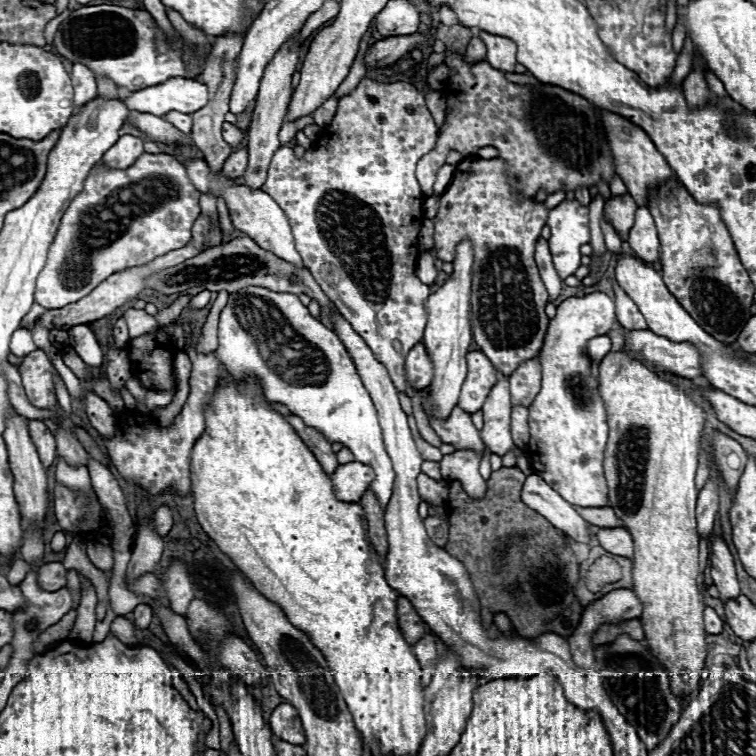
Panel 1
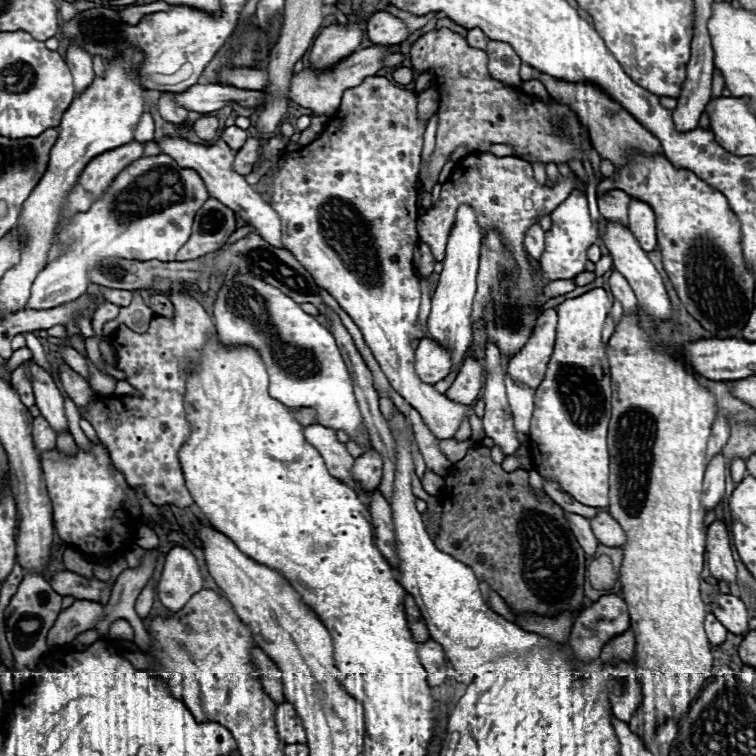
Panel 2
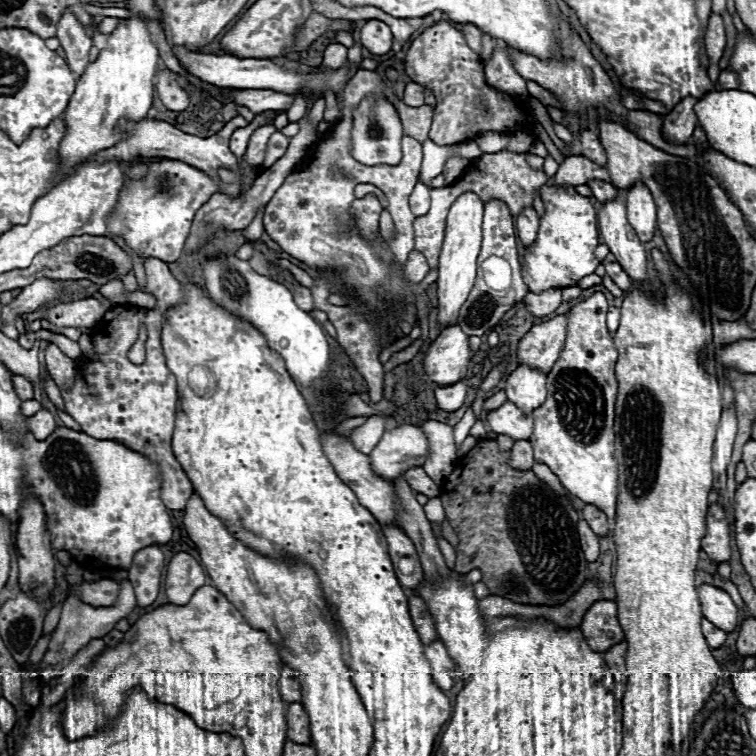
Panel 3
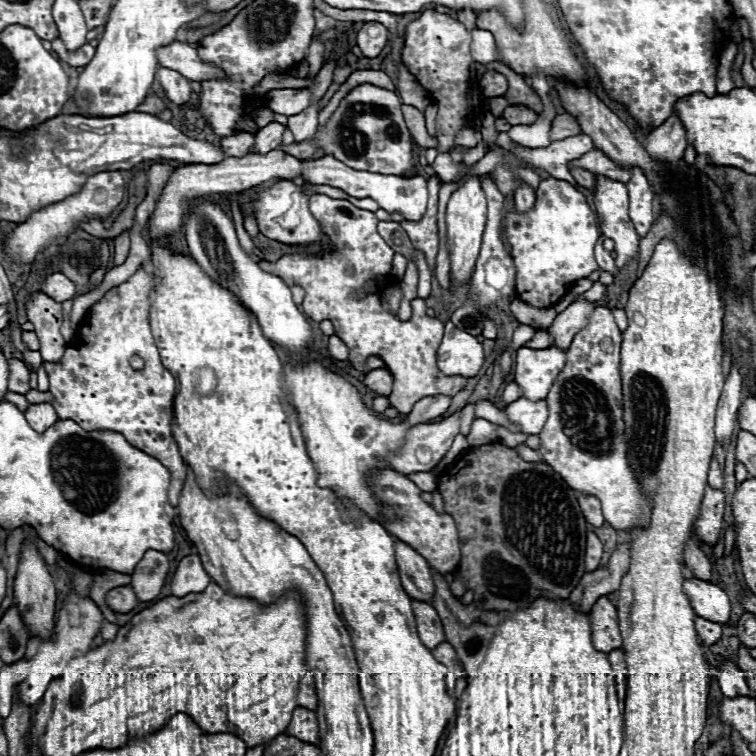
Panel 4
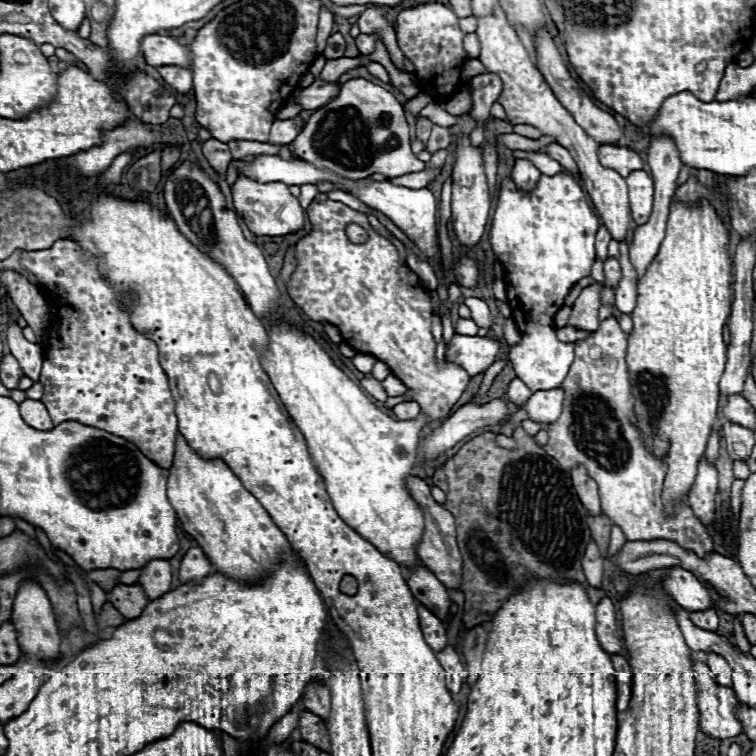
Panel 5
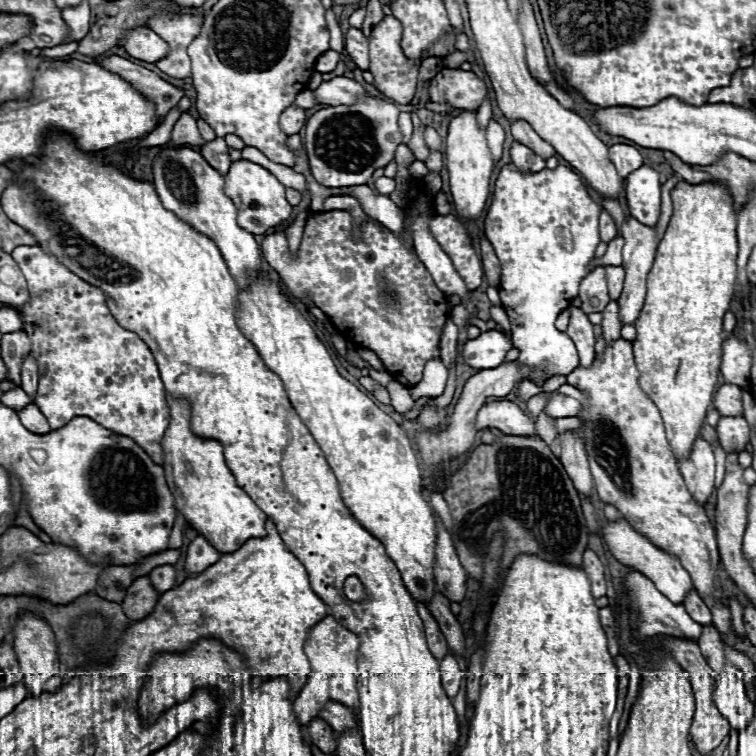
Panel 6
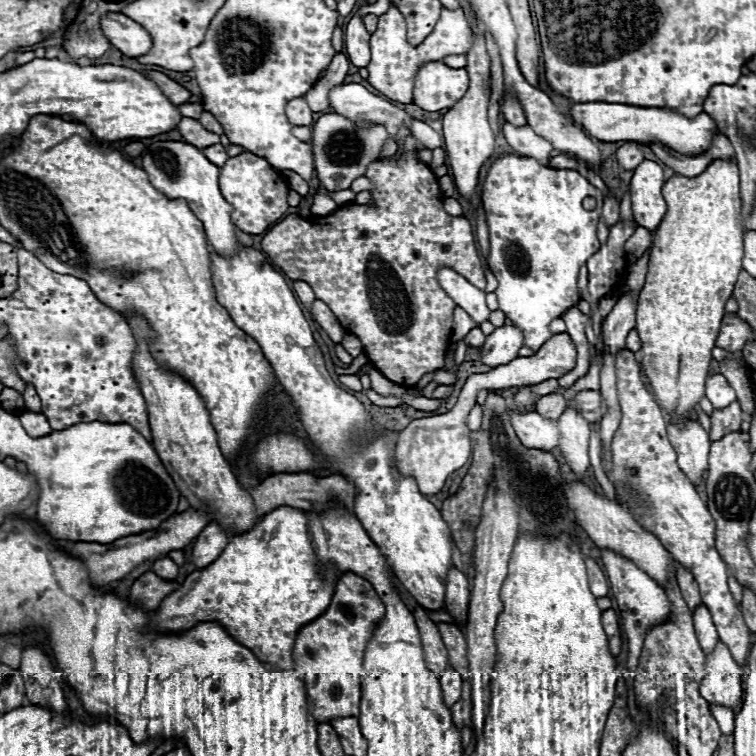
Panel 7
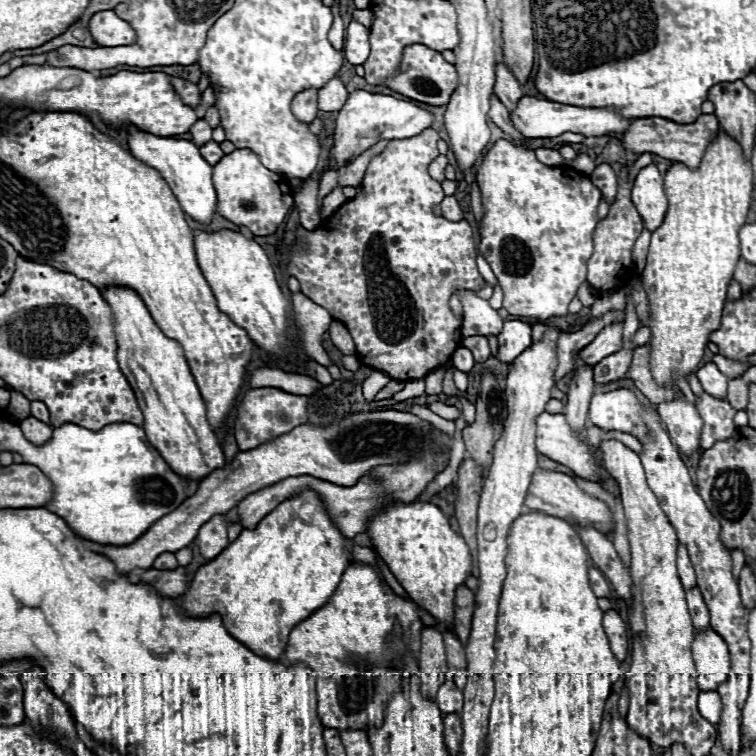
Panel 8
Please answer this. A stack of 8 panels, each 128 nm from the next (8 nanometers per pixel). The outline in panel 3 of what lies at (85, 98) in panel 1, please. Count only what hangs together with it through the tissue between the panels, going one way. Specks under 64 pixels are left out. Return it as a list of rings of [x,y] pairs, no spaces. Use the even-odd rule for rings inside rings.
[[[66,8],[56,24],[56,38],[66,52],[68,66],[74,74],[82,74],[88,66],[88,50],[92,48],[92,38],[86,34],[84,24]]]

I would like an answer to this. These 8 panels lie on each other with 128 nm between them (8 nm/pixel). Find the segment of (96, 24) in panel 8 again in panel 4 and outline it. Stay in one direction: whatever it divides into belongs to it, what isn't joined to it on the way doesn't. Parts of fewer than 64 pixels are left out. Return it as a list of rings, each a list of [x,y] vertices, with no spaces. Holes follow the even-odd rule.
[[[170,42],[166,46],[160,46],[156,50],[158,56],[158,64],[172,68],[176,72],[180,72],[184,78],[200,82],[202,78],[224,78],[222,70],[218,70],[212,64],[206,64],[198,58],[196,48],[192,48],[188,42]]]

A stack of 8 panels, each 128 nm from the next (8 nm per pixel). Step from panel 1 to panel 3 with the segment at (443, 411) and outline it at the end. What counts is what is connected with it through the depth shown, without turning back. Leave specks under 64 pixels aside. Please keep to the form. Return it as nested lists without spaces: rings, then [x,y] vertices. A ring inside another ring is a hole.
[[[466,192],[454,200],[454,204],[448,210],[446,216],[446,236],[440,252],[440,272],[438,272],[438,324],[442,326],[452,326],[458,318],[458,310],[462,302],[466,302],[474,278],[476,278],[476,258],[480,252],[480,242],[482,242],[482,212],[484,212],[484,202],[474,194]]]

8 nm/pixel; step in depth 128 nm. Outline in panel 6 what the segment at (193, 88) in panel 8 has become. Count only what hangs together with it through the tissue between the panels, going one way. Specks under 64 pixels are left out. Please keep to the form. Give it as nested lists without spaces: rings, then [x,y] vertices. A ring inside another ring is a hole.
[[[112,56],[100,62],[100,66],[104,66],[106,70],[126,78],[132,86],[136,86],[142,94],[146,94],[146,98],[150,98],[154,104],[158,104],[158,118],[164,118],[168,114],[168,110],[172,106],[176,106],[180,102],[180,98],[184,96],[184,92],[172,84],[168,84],[166,80],[162,80],[158,74],[154,74],[148,68],[136,66],[126,58],[120,56]]]

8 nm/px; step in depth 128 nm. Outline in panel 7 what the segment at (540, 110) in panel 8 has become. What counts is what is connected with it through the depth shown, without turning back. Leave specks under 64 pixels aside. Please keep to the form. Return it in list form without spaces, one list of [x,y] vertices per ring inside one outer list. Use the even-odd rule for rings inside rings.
[[[580,102],[570,104],[568,116],[580,124],[588,134],[602,142],[618,142],[618,140],[638,140],[652,142],[660,140],[662,144],[682,150],[682,154],[700,154],[710,146],[710,138],[716,134],[716,122],[706,114],[698,114],[696,118],[680,116],[666,108],[640,108],[630,104],[614,104],[614,102]]]

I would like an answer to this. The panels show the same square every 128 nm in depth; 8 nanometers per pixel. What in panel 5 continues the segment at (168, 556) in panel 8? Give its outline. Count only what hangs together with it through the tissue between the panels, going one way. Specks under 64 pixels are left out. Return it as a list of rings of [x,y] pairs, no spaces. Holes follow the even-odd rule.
[[[150,560],[144,566],[138,582],[142,582],[142,588],[146,590],[146,596],[150,600],[160,598],[162,594],[166,594],[170,590],[170,584],[172,584],[170,562],[168,560]]]

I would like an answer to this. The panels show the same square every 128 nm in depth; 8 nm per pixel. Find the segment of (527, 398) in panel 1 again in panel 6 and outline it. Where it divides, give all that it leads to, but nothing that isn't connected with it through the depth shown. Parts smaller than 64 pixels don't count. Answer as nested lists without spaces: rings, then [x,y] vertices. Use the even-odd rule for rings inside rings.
[[[596,266],[582,282],[580,282],[580,308],[590,314],[590,312],[602,312],[606,304],[610,302],[608,298],[608,284],[606,284],[606,270],[604,266]]]

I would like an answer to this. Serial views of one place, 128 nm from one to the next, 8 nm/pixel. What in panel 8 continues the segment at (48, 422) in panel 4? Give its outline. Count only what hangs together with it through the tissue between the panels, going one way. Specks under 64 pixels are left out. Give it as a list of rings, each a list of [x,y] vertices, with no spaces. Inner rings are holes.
[[[32,416],[20,422],[20,430],[22,430],[24,436],[26,436],[32,444],[36,444],[36,446],[42,446],[42,444],[46,444],[46,442],[52,438],[52,428],[46,426],[46,424],[42,424],[42,422],[38,422],[38,420],[32,418]]]

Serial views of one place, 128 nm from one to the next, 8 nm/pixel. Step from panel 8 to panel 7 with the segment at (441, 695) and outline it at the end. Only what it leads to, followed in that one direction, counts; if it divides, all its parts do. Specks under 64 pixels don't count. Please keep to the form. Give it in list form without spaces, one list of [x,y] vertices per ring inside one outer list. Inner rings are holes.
[[[448,668],[442,676],[440,676],[440,688],[442,688],[442,700],[444,704],[450,708],[460,700],[462,694],[463,680],[452,668]]]

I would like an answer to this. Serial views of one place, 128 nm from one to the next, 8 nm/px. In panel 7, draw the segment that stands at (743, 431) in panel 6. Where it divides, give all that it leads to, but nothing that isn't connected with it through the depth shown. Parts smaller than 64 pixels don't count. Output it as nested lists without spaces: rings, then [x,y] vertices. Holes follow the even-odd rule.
[[[732,402],[726,408],[714,408],[710,414],[710,442],[730,434],[730,432],[738,432],[740,430],[740,422],[742,422],[742,410],[738,402]]]

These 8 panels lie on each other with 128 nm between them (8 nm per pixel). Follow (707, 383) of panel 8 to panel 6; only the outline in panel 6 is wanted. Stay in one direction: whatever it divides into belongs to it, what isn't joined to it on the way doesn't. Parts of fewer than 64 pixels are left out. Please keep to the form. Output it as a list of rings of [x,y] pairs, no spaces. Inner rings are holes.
[[[724,382],[714,392],[714,408],[722,416],[738,416],[742,414],[742,388]]]

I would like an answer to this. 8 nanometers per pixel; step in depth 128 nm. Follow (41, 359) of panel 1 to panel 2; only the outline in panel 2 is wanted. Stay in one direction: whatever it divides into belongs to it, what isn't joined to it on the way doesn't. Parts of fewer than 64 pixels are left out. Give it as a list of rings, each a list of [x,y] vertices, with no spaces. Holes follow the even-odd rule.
[[[18,366],[18,368],[12,372],[12,380],[10,380],[10,384],[18,390],[22,402],[24,402],[28,408],[34,406],[34,392],[32,392],[30,382],[26,380],[26,368],[24,368],[24,366]]]

